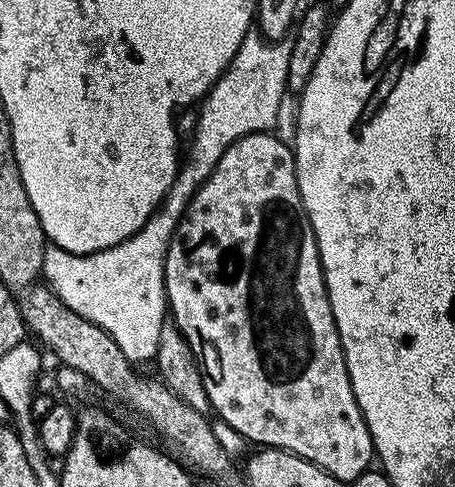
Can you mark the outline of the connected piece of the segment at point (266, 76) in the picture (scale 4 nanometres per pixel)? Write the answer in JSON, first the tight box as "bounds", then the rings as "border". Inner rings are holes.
{"bounds":[41,30,291,362],"border":[[[250,30],[243,38],[239,50],[227,70],[215,83],[204,100],[200,101],[197,114],[197,129],[193,139],[188,141],[189,157],[177,169],[177,177],[169,188],[161,207],[147,218],[144,226],[131,238],[111,246],[107,250],[92,252],[86,256],[71,254],[62,248],[46,247],[43,254],[41,275],[44,283],[50,288],[63,304],[70,307],[75,314],[81,315],[87,322],[102,327],[118,344],[119,349],[130,362],[137,360],[152,361],[159,346],[159,330],[167,323],[167,301],[165,298],[165,259],[167,250],[173,241],[175,230],[181,217],[189,209],[189,204],[207,182],[207,178],[215,170],[219,158],[239,138],[256,132],[268,132],[276,129],[277,115],[281,112],[281,99],[287,96],[287,62],[291,58],[291,43],[274,42],[262,36],[257,30]]]}

